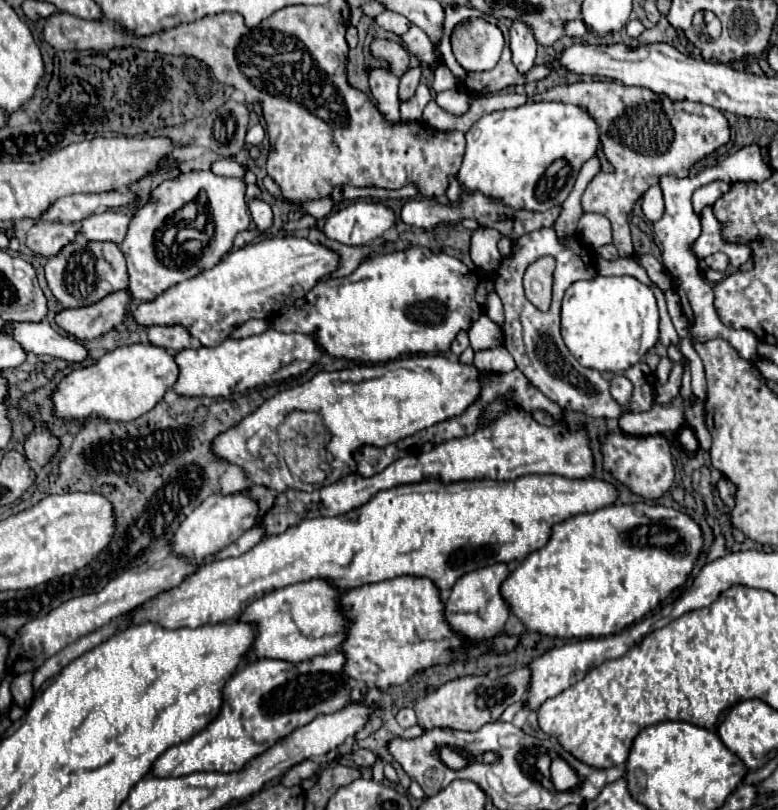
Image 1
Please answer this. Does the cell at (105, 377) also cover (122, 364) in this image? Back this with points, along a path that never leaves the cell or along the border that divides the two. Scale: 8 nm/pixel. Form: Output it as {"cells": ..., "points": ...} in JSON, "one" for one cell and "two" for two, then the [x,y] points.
{"cells":"one","points":[[116,376]]}

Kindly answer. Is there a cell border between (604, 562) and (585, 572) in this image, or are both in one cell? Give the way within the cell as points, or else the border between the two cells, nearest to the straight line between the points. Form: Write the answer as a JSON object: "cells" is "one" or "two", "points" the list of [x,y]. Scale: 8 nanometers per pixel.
{"cells":"one","points":[[593,563]]}

